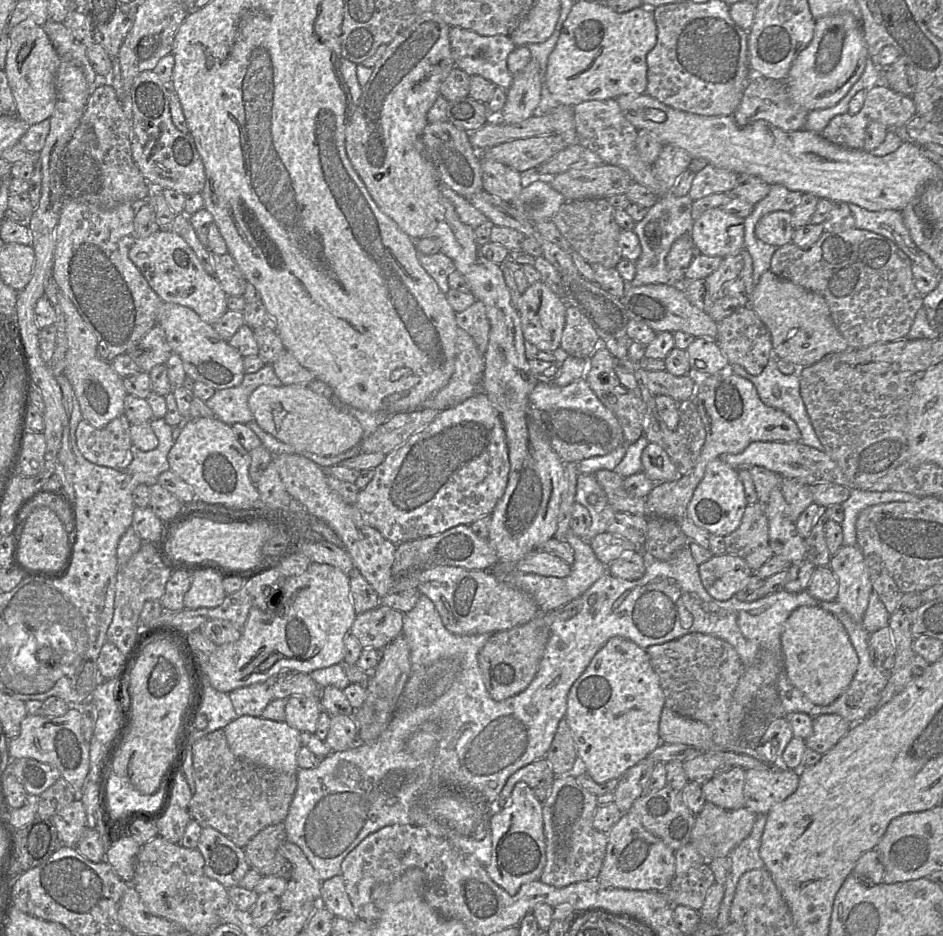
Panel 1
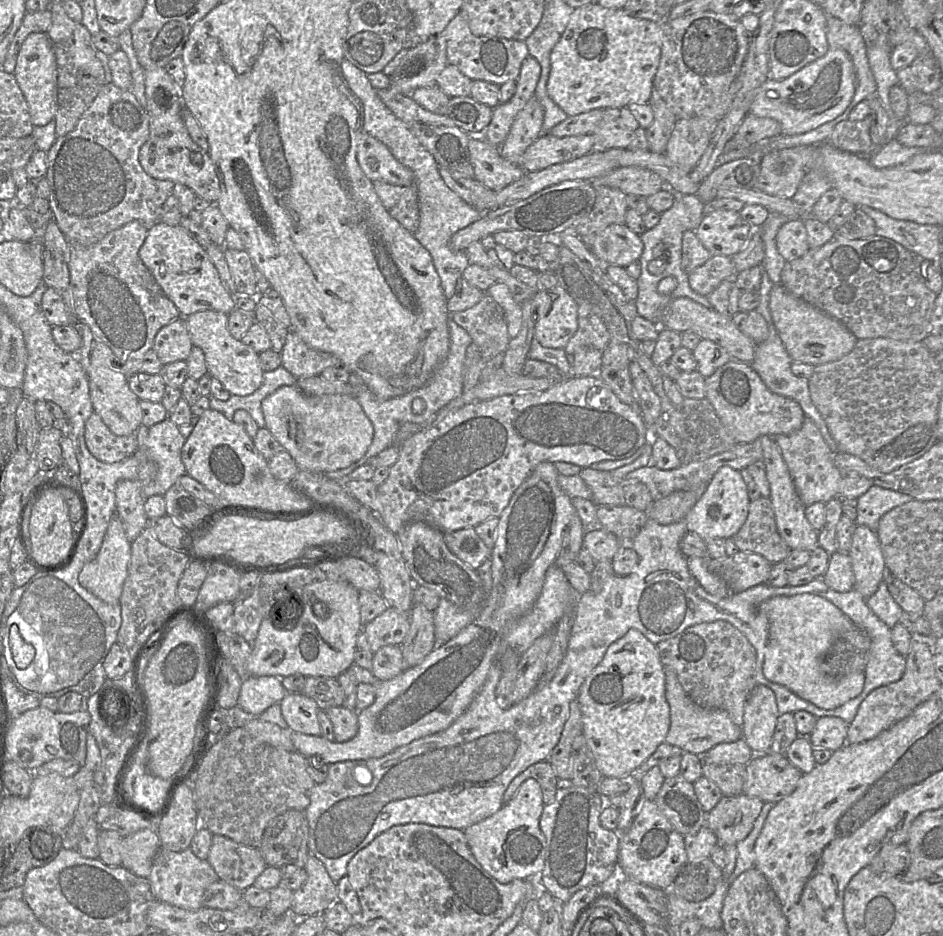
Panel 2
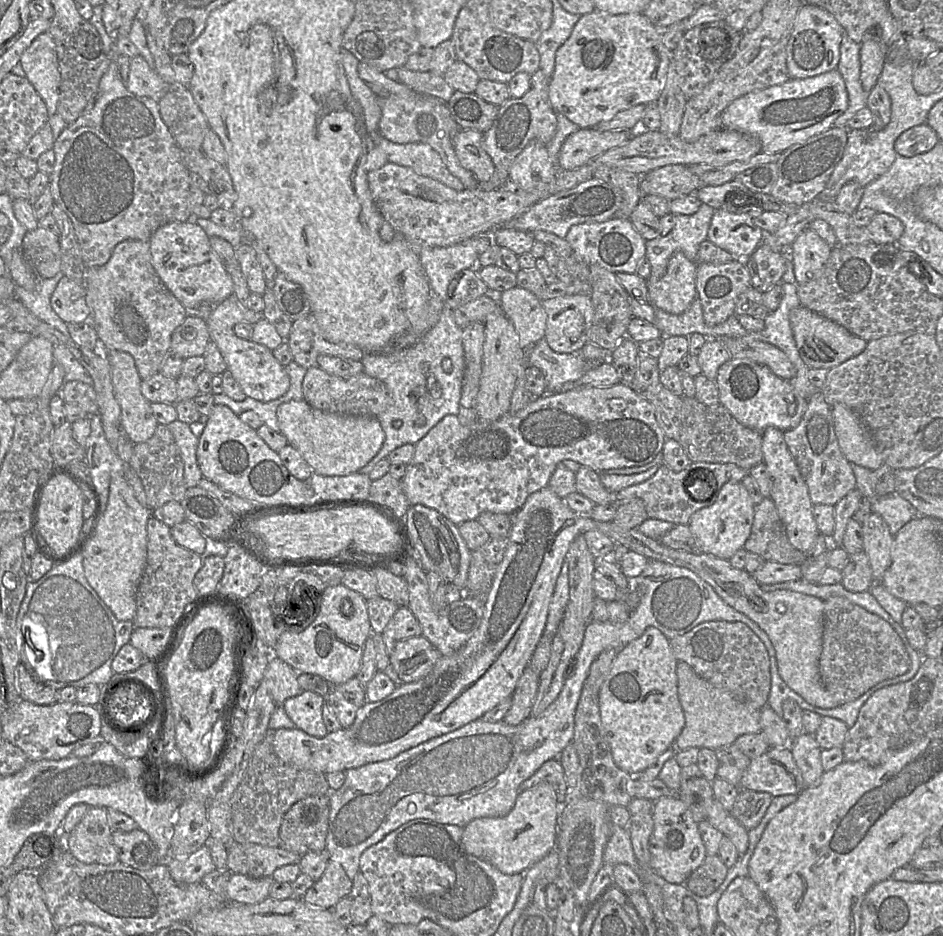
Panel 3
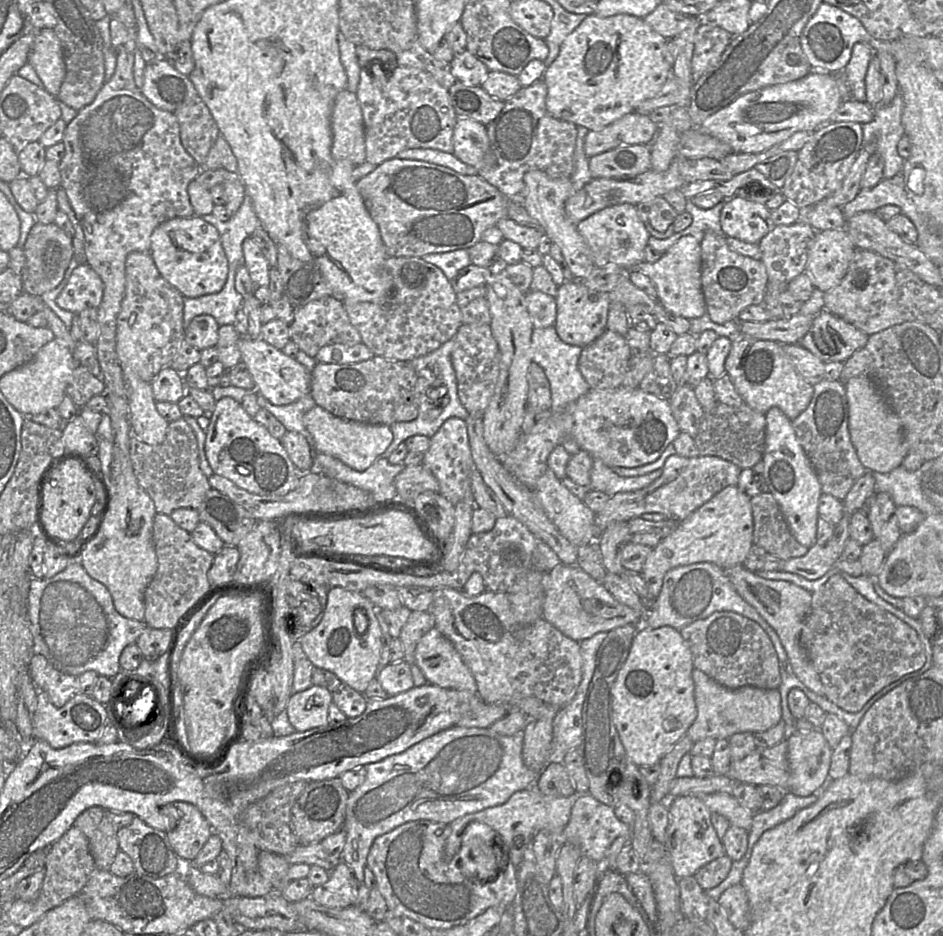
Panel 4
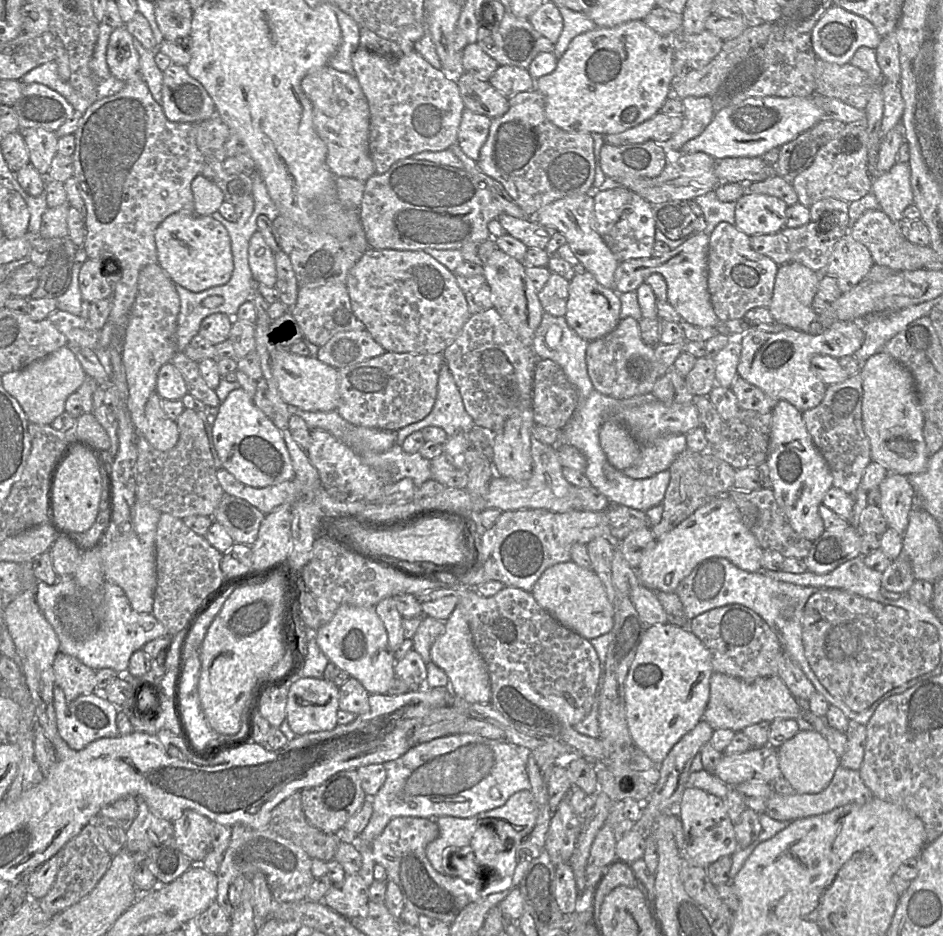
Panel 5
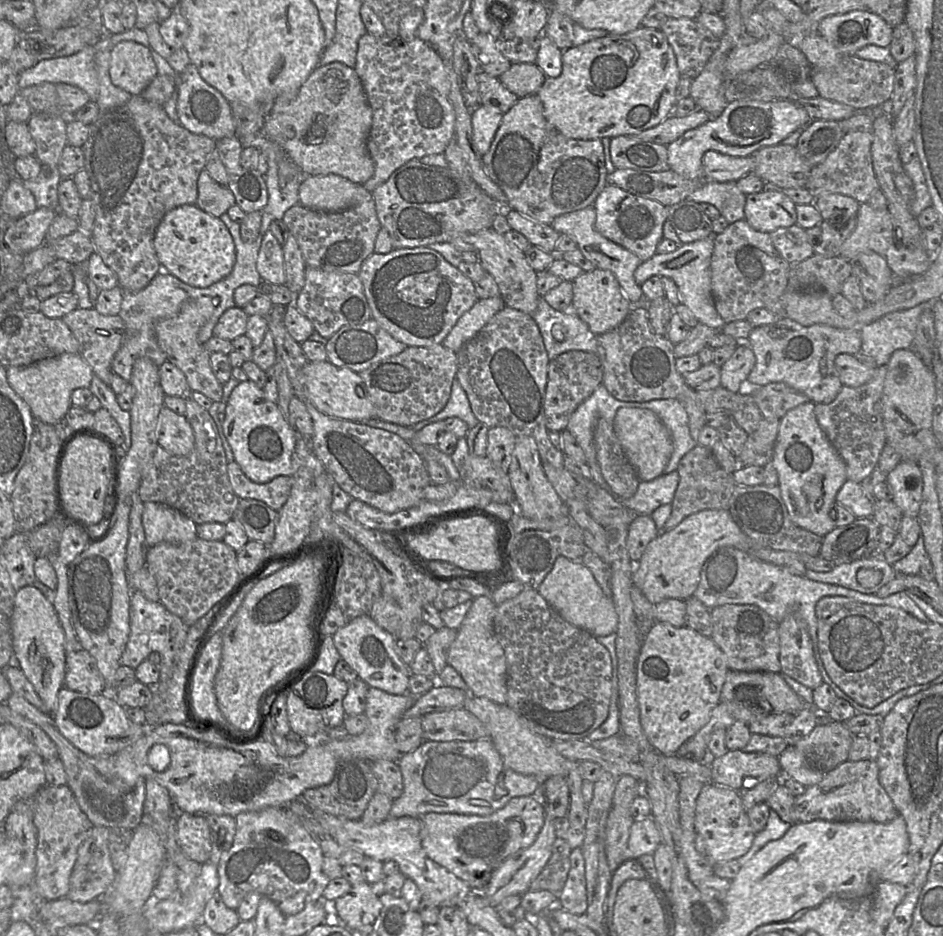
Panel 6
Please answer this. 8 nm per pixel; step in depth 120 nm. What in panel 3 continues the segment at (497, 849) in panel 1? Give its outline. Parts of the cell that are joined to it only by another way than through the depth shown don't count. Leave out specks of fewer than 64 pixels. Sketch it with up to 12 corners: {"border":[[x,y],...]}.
{"border":[[541,782],[505,816],[463,827],[468,854],[524,874],[554,849],[560,808]]}

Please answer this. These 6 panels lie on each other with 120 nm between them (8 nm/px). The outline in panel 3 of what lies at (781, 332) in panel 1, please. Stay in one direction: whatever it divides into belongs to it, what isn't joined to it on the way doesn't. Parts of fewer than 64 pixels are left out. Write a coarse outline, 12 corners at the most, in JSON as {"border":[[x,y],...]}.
{"border":[[801,305],[789,321],[808,368],[832,369],[866,340]]}

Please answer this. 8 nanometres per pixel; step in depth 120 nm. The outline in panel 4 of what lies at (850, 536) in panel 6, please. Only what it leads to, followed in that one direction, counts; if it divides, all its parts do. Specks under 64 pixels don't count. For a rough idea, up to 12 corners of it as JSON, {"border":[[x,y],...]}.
{"border":[[815,543],[804,556],[781,560],[779,569],[808,580],[837,562]]}

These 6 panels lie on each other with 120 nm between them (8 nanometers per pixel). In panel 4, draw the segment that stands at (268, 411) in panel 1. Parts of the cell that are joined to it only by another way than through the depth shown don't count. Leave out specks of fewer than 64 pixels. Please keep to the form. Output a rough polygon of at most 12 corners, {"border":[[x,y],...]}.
{"border":[[304,414],[315,453],[357,471],[393,440],[390,425]]}

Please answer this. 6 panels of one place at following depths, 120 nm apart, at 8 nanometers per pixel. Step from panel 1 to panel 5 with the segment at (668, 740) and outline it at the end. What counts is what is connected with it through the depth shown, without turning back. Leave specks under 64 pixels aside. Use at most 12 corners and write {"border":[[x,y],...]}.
{"border":[[711,675],[702,719],[737,732],[759,722],[808,721],[839,758],[845,732],[801,707],[778,675]]}

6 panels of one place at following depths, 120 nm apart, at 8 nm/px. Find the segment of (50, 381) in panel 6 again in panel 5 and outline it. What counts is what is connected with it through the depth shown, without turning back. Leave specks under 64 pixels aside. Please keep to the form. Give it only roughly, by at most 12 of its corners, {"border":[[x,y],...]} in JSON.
{"border":[[64,346],[2,385],[31,423],[50,425],[86,375]]}

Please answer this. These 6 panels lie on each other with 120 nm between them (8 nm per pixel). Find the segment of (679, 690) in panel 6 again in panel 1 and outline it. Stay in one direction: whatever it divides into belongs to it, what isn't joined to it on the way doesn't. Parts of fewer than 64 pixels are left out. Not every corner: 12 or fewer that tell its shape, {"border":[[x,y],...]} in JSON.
{"border":[[611,638],[565,715],[596,783],[661,744],[647,651]]}

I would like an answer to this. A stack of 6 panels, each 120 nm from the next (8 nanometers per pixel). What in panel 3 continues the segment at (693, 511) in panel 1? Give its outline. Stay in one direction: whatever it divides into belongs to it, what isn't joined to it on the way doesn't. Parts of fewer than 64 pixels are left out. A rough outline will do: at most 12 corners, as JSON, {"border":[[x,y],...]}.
{"border":[[742,482],[687,524],[701,553],[729,560],[750,536],[754,505]]}

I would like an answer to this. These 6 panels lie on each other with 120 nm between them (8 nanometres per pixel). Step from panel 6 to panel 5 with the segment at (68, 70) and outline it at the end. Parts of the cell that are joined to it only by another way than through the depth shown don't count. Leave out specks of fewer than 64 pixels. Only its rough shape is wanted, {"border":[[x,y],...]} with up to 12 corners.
{"border":[[55,61],[32,69],[19,80],[40,83],[61,94],[75,111],[92,104],[62,80]]}

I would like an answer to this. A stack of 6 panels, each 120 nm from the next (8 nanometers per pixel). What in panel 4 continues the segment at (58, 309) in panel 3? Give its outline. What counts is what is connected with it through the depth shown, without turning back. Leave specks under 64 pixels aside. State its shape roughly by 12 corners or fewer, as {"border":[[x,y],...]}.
{"border":[[86,263],[56,298],[73,313],[97,308],[103,282]]}

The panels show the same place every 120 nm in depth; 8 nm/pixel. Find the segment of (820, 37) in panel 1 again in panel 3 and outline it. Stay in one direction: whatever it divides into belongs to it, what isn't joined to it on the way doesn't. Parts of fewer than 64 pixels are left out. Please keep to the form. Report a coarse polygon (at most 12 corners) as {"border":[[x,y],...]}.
{"border":[[838,69],[752,91],[721,128],[767,154],[832,128],[848,106]]}

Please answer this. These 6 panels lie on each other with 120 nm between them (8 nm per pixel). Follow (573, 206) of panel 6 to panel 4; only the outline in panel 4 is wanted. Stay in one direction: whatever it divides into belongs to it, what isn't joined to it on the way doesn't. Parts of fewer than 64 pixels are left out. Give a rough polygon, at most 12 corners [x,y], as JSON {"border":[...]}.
{"border":[[543,78],[487,125],[476,174],[522,204],[524,175],[575,170],[576,125],[546,110]]}

